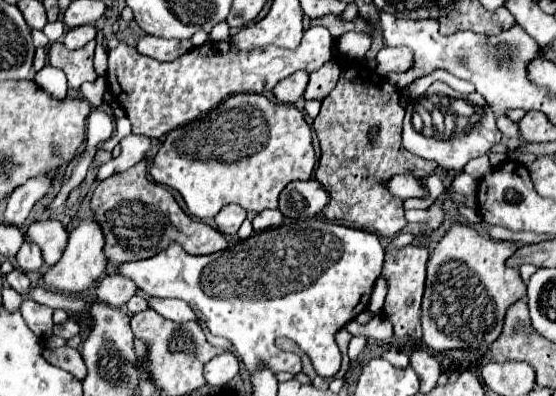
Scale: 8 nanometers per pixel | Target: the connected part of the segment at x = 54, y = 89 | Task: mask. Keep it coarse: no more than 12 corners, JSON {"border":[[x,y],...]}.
{"border":[[46,64],[36,74],[36,84],[52,98],[68,94],[62,70]]}

